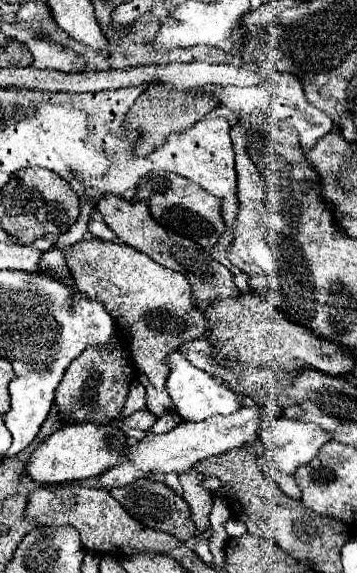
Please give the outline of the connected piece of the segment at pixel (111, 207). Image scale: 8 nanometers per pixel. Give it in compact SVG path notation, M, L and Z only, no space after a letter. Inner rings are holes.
M107 194L97 204L97 210L103 216L105 224L117 234L117 238L123 244L133 246L135 250L141 250L143 254L153 258L157 264L167 266L169 270L181 272L189 280L193 300L195 300L195 304L199 304L199 308L207 308L207 306L211 306L211 302L219 302L219 298L237 298L241 294L241 290L233 282L233 274L223 264L215 262L211 258L211 254L207 250L203 250L199 244L195 244L193 240L159 226L151 218L145 202L127 202L125 198Z

